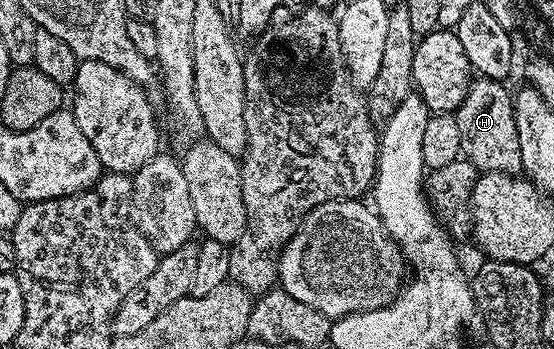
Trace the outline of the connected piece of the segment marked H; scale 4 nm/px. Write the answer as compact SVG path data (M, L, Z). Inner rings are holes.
M476 78L465 93L465 101L455 110L457 133L461 137L460 156L471 162L480 173L505 173L519 175L522 172L521 144L514 120L512 92L503 88L498 79Z

